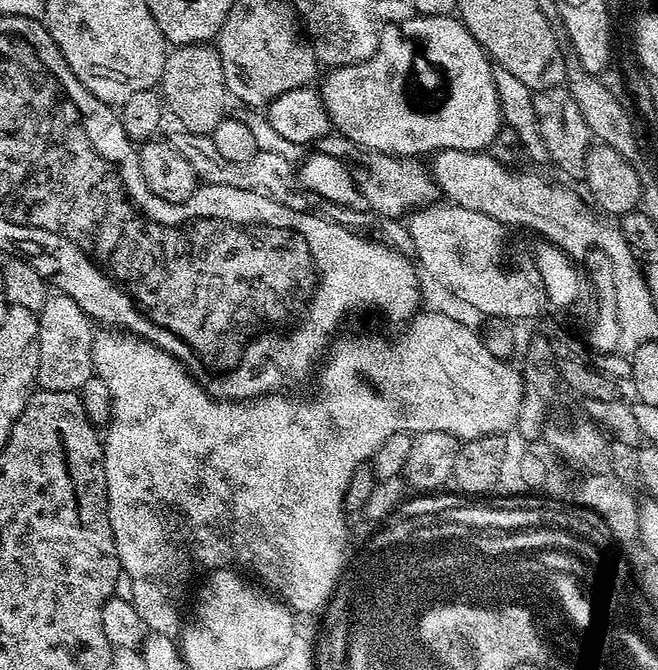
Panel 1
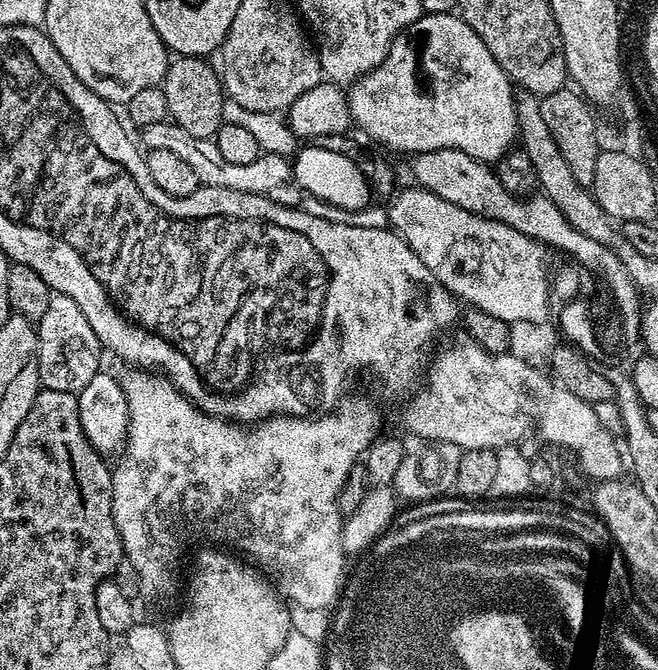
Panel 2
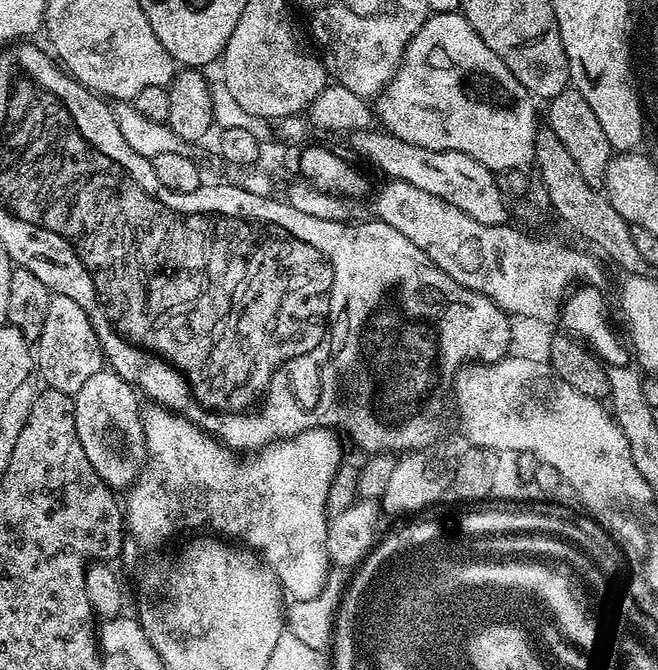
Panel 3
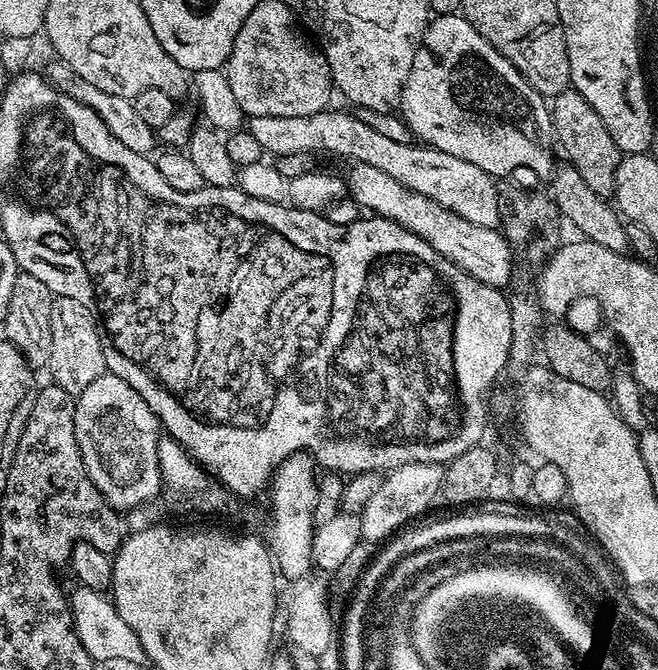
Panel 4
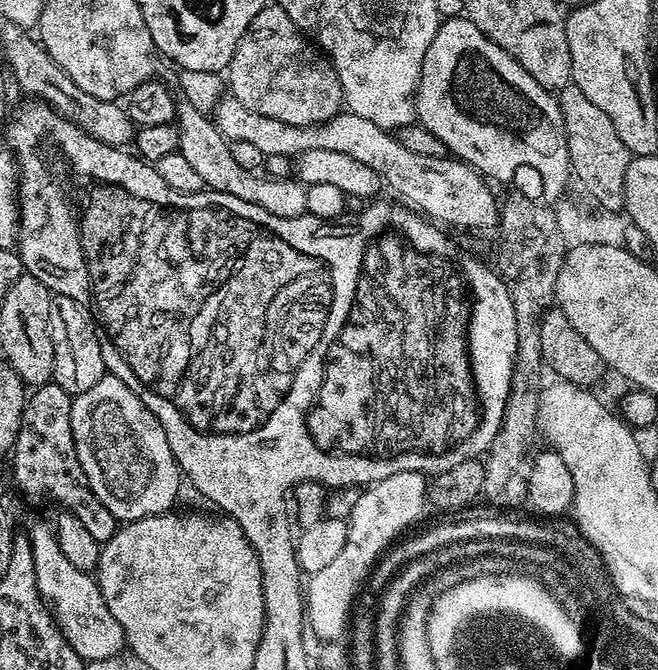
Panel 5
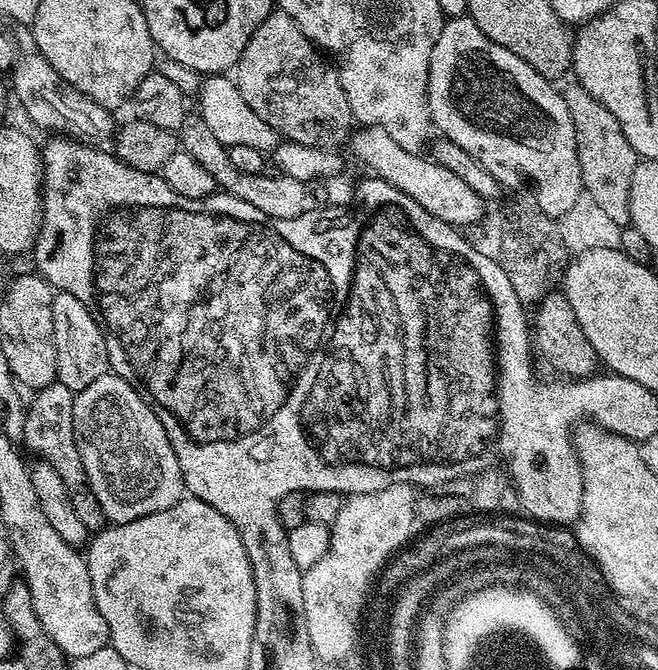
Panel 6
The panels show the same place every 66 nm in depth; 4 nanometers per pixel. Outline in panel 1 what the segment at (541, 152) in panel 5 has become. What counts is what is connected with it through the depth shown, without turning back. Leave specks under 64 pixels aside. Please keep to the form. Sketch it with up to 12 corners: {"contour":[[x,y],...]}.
{"contour":[[455,15],[387,24],[318,91],[353,144],[491,149],[494,64]]}

